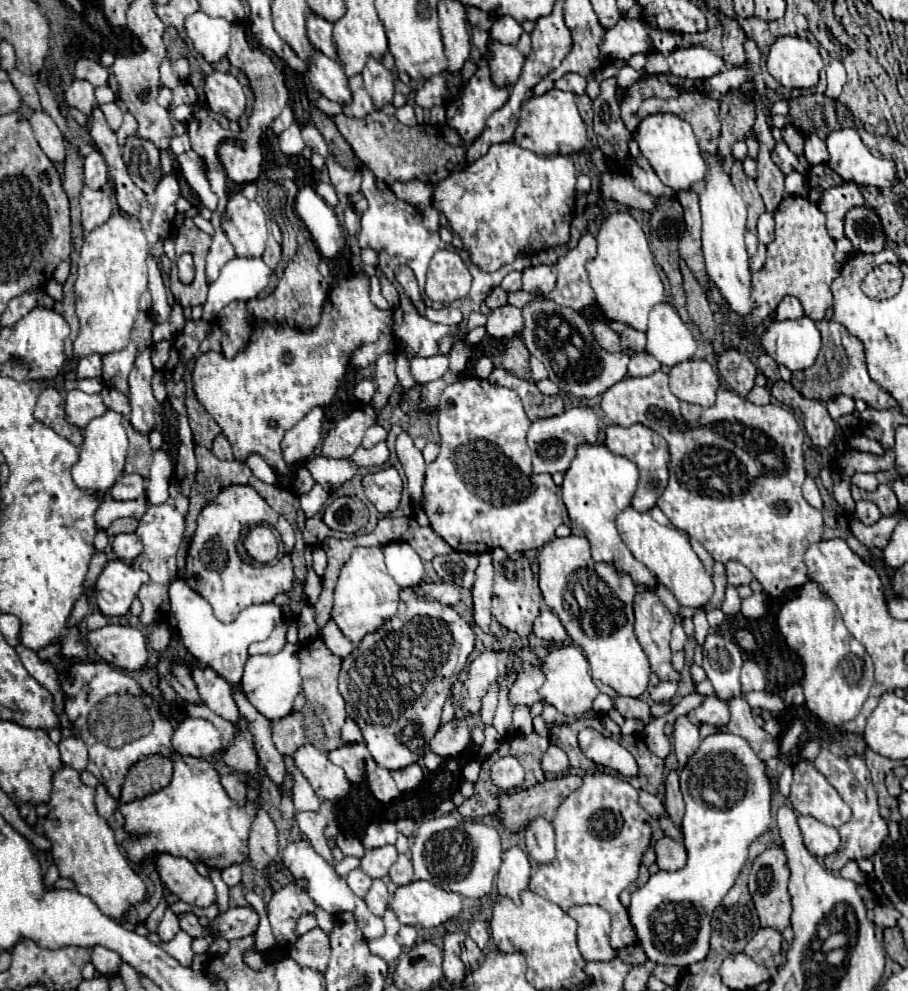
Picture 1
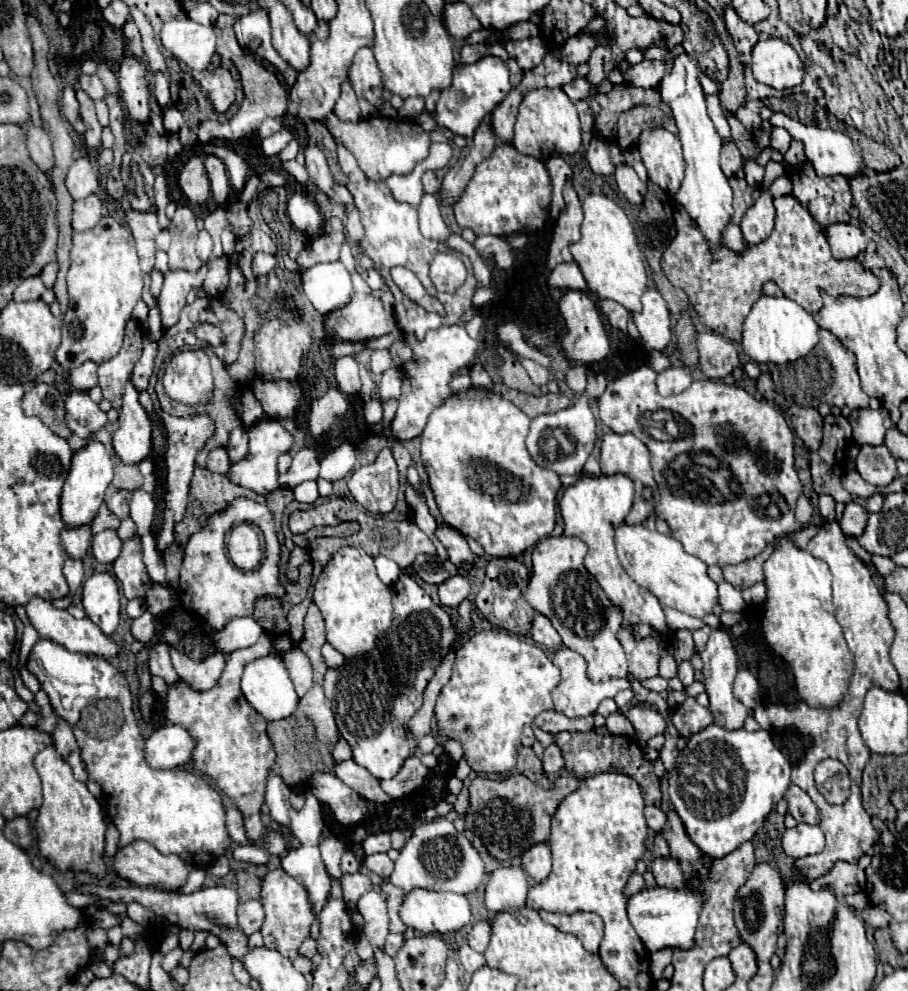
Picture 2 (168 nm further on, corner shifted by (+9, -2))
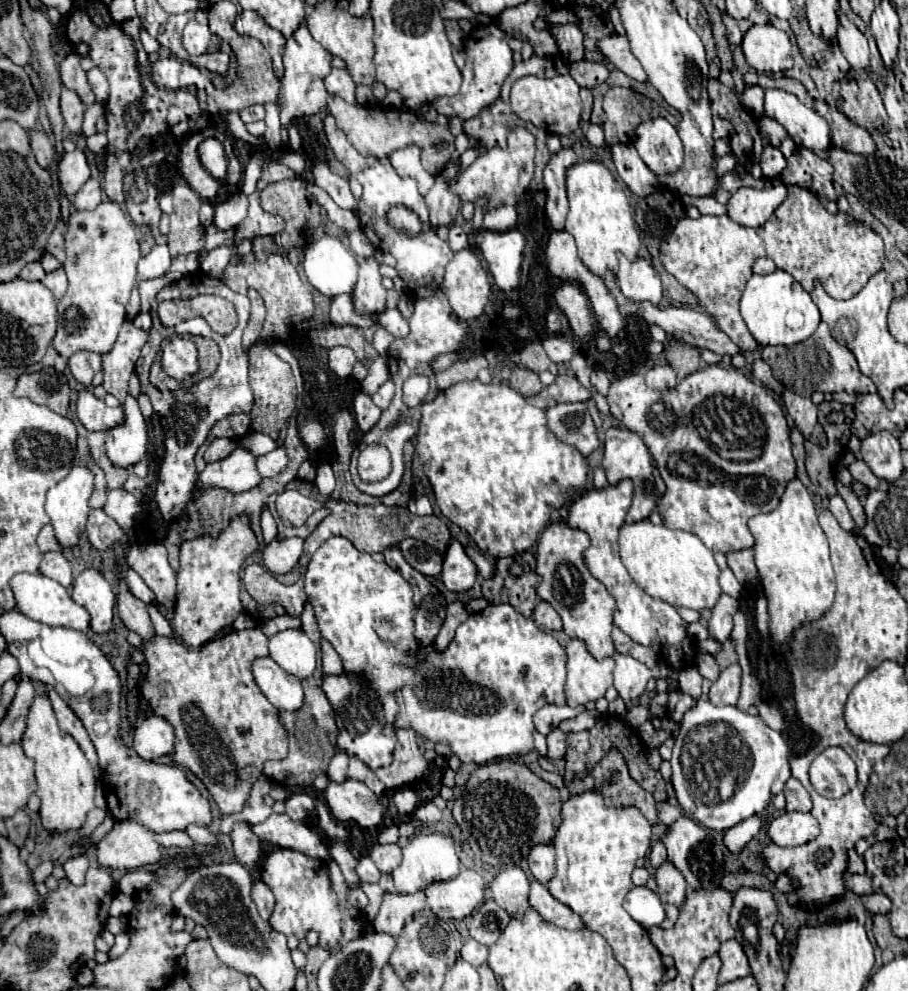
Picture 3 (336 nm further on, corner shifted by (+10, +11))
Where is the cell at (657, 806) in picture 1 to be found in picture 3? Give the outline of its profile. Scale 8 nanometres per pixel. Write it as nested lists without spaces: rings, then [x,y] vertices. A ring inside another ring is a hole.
[[[661,801],[661,803],[657,803],[657,817],[659,817],[661,823],[671,825],[675,819],[681,817],[681,813],[679,813],[679,809],[675,809],[673,805],[669,805],[667,801]]]

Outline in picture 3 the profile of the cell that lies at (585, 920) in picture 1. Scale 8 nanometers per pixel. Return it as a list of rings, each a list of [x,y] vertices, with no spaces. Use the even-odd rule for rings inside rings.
[[[539,881],[531,883],[531,893],[529,893],[529,903],[533,909],[539,911],[539,915],[563,929],[583,929],[585,923],[579,919],[579,915],[575,915],[575,911],[571,911],[567,905],[563,905],[561,901],[557,901],[545,885],[541,885]]]

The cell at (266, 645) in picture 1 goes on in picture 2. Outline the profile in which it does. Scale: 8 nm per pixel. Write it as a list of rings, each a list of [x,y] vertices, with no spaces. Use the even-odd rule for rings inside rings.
[[[262,634],[254,646],[234,650],[228,656],[220,680],[210,690],[200,692],[194,690],[188,682],[178,680],[176,684],[168,686],[168,694],[164,700],[166,720],[186,728],[188,734],[194,738],[194,752],[192,752],[194,768],[210,776],[216,782],[218,790],[224,792],[230,798],[230,802],[240,810],[244,818],[246,836],[250,842],[264,836],[260,806],[264,804],[266,778],[276,762],[276,752],[266,732],[268,720],[248,704],[238,684],[244,666],[256,658],[266,656],[268,650],[270,650],[270,636]]]

